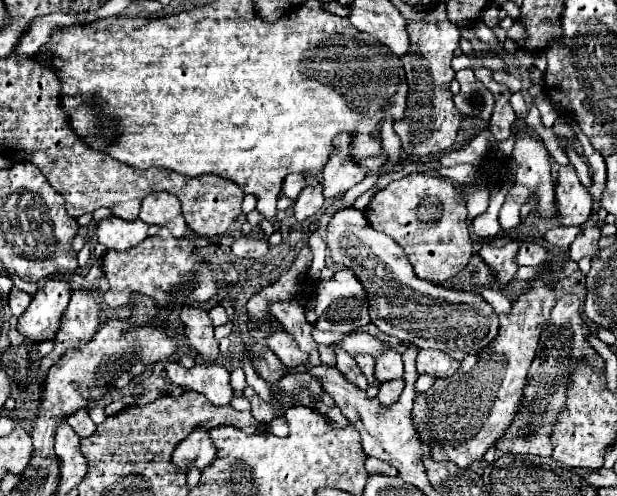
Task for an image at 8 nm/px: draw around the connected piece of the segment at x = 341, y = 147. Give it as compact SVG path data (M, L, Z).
M340 133L334 139L334 151L330 155L330 161L324 167L324 197L340 197L350 187L360 183L368 169L358 167L356 161L350 159L350 135Z

